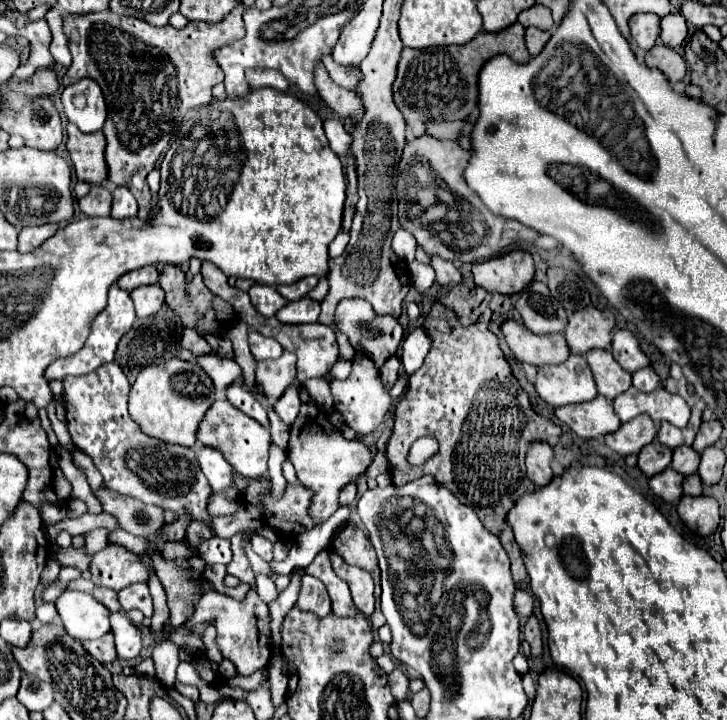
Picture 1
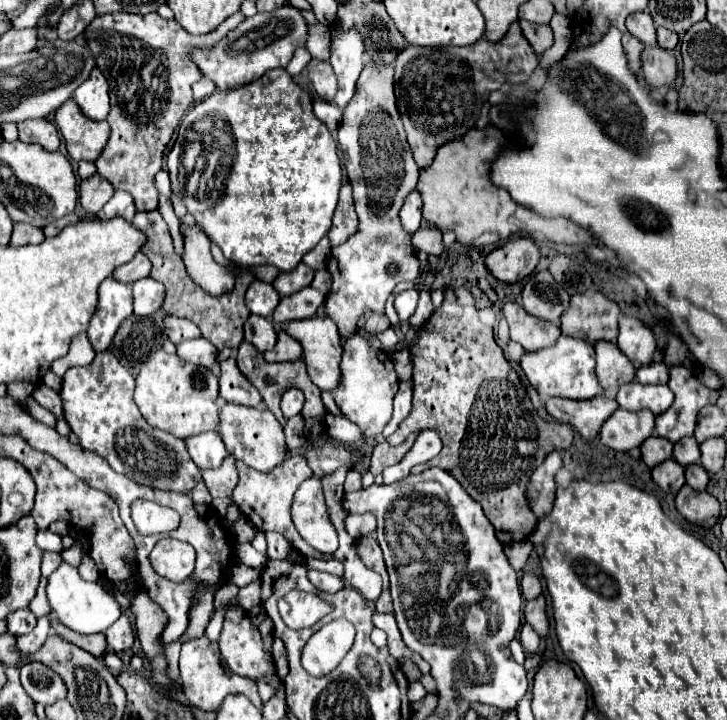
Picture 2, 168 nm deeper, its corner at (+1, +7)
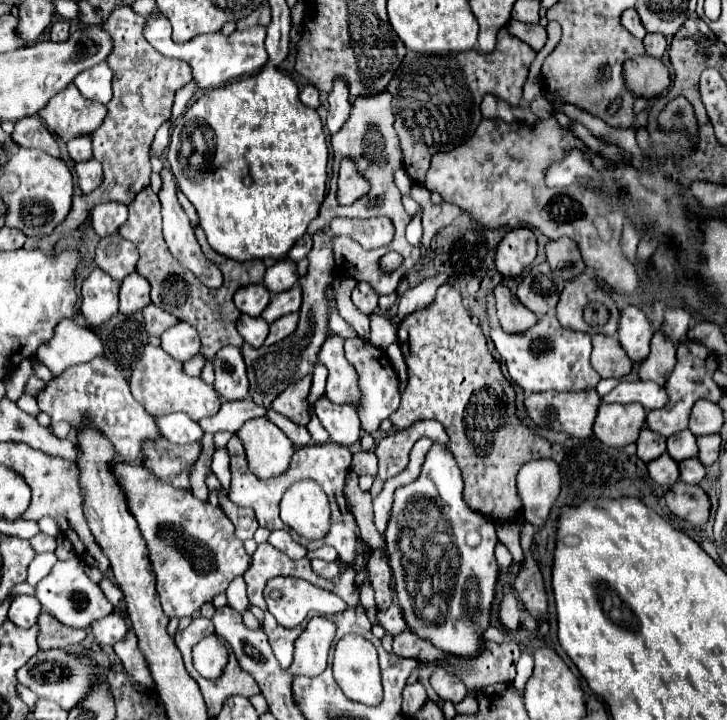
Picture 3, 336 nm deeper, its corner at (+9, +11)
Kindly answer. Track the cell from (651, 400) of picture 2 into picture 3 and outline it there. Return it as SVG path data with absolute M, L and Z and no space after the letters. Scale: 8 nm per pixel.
M620 381L608 395L602 397L606 403L642 403L646 411L666 405L668 393L654 381Z

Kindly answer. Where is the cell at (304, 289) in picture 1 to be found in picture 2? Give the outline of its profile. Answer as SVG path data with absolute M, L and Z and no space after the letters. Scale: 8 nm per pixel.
M298 265L296 269L288 271L288 273L280 273L276 279L274 279L274 287L278 289L278 293L284 297L284 295L292 295L304 287L308 287L314 279L314 269L308 267L308 265Z

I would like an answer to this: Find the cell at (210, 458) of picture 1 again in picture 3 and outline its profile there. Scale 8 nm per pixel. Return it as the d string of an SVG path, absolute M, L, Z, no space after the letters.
M174 413L174 415L162 415L156 419L158 431L164 439L170 443L196 443L202 439L202 429L196 421L186 417L186 413Z

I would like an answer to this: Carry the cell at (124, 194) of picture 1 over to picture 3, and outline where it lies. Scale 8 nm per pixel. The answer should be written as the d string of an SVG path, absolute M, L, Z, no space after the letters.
M102 203L102 205L96 205L90 213L92 217L92 225L94 225L94 231L98 233L98 237L106 237L106 235L112 235L118 231L118 227L126 221L128 217L128 209L126 205L122 203Z

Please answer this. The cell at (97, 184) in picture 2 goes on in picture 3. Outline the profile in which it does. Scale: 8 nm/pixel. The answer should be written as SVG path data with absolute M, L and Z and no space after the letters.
M96 159L76 163L76 173L78 173L78 185L82 193L90 193L102 183L102 165Z

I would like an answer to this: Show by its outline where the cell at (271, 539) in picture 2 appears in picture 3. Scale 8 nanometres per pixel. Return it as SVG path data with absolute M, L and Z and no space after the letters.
M282 529L282 531L272 531L272 535L270 535L268 541L270 541L276 549L284 551L290 559L302 559L302 557L306 557L306 553L308 553L302 545L298 545L298 543L292 539L292 535L290 535L286 529Z

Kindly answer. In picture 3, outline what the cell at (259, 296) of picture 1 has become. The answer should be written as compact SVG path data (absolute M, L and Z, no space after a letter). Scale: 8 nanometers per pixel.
M246 285L246 287L238 289L234 295L236 307L250 317L260 317L260 313L266 309L268 301L270 301L270 293L264 285Z

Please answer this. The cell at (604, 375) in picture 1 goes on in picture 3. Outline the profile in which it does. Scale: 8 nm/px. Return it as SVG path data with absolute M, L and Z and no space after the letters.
M592 335L592 367L598 371L600 377L616 377L622 379L632 371L634 361L626 357L622 345L618 345L616 337L608 335Z

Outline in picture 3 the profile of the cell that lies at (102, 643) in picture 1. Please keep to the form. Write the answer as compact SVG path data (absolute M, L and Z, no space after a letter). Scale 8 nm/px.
M42 611L38 617L38 647L40 649L68 649L70 645L82 643L86 637L84 629L66 627L56 621L50 613Z

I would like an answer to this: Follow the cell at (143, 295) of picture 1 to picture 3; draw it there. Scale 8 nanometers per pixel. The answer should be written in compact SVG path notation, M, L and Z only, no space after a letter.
M138 273L128 275L120 285L120 313L132 315L150 303L150 285Z

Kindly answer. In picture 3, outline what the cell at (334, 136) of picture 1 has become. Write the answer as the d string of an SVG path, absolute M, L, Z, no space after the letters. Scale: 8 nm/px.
M306 85L306 87L300 91L300 99L302 99L308 107L312 107L312 109L316 109L316 107L320 105L318 89L314 89L314 85Z

